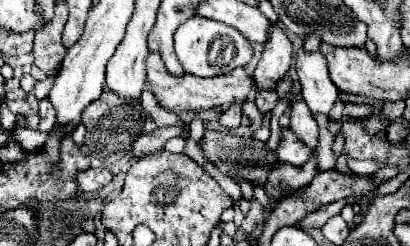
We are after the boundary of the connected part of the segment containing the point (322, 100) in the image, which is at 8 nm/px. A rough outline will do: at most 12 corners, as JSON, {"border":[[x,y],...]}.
{"border":[[296,51],[296,73],[310,111],[328,115],[338,89],[320,51]]}

